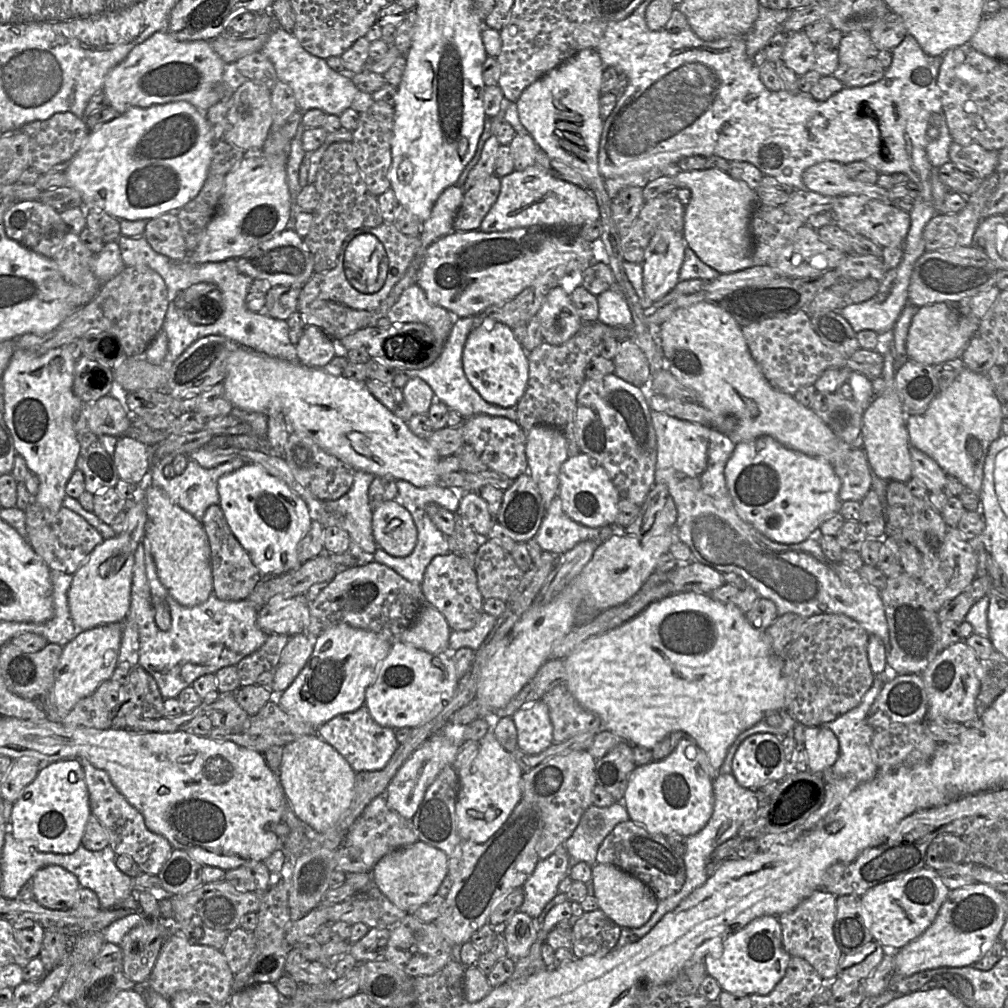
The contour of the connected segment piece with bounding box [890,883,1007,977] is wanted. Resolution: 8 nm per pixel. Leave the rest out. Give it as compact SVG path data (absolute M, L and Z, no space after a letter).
M973 883L970 885L962 886L961 888L957 888L954 890L950 890L948 896L946 897L945 901L943 902L942 906L939 909L938 914L936 915L932 924L917 938L909 942L904 947L898 950L891 950L890 952L894 953L895 956L895 964L896 964L896 975L907 977L918 973L920 971L929 970L938 967L964 967L964 966L972 966L977 961L979 961L991 947L991 945L999 938L999 934L1001 931L1002 926L1004 925L1005 918L1007 913L1007 904L1005 900L1005 894L1000 893L999 891L995 890L991 886L985 883Z

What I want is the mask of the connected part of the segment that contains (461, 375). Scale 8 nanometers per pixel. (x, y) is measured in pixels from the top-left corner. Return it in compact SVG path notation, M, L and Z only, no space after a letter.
M473 317L459 318L455 321L442 353L430 366L419 370L399 370L395 375L391 387L403 388L411 378L420 378L433 390L435 399L444 403L449 409L455 410L463 418L469 418L478 414L505 417L511 421L517 421L517 413L514 407L503 408L485 401L468 381L462 365L462 353L465 342L473 329Z

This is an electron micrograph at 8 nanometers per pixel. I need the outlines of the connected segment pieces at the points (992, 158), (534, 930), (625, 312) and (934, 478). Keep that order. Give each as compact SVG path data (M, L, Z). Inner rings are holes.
M952 141L949 149L950 161L968 167L984 180L996 171L999 151L989 151L978 144L962 146Z
M517 911L506 922L505 938L507 957L514 960L525 957L537 938L539 927L535 919Z
M618 284L597 296L598 321L614 328L625 330L626 337L632 331L632 313Z
M910 445L913 478L928 492L945 491L947 474L939 464L926 453Z

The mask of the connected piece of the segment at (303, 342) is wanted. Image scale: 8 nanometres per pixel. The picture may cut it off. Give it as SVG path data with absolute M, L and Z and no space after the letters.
M306 326L296 344L296 353L301 364L323 368L339 353L338 341L330 338L317 326Z

